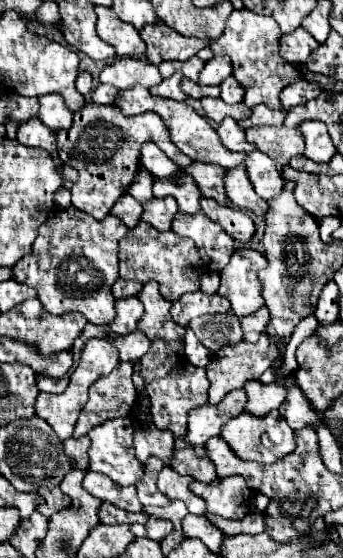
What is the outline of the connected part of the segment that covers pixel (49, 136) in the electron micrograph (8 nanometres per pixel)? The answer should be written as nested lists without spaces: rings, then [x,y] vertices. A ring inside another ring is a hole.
[[[34,119],[34,121],[26,121],[26,125],[22,125],[22,129],[18,129],[18,141],[22,145],[30,145],[30,147],[40,147],[44,151],[50,153],[54,165],[56,165],[56,171],[62,175],[62,159],[58,157],[58,145],[56,145],[56,135],[54,131],[46,129],[46,125],[42,125],[40,119]]]

